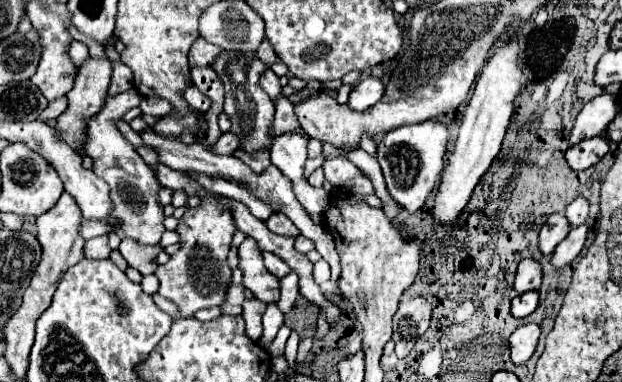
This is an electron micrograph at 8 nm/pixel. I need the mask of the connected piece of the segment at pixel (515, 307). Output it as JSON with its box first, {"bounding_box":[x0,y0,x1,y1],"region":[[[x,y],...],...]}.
{"bounding_box":[512,290,538,318],"region":[[[530,290],[530,292],[518,294],[512,300],[512,314],[516,318],[526,318],[536,310],[536,306],[538,306],[538,290]]]}

